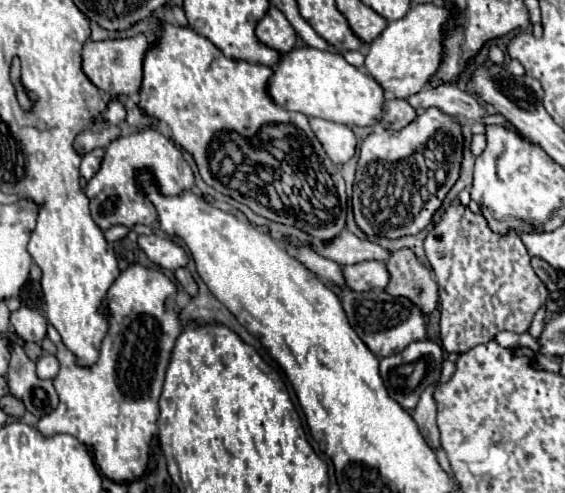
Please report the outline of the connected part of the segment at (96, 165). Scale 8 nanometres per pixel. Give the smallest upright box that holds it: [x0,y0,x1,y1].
[81,148,105,180]

